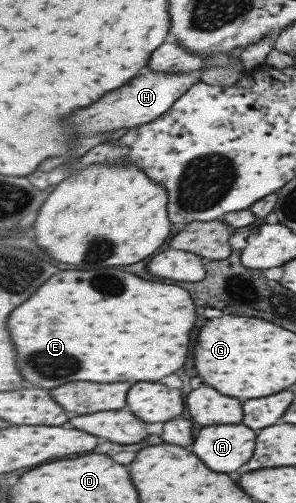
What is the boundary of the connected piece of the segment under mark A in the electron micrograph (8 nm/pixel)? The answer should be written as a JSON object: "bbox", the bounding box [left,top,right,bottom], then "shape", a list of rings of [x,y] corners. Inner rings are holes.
{"bbox":[193,425,257,473],"shape":[[[247,425],[205,427],[195,439],[193,451],[219,473],[231,473],[249,463],[255,453],[257,433]]]}

